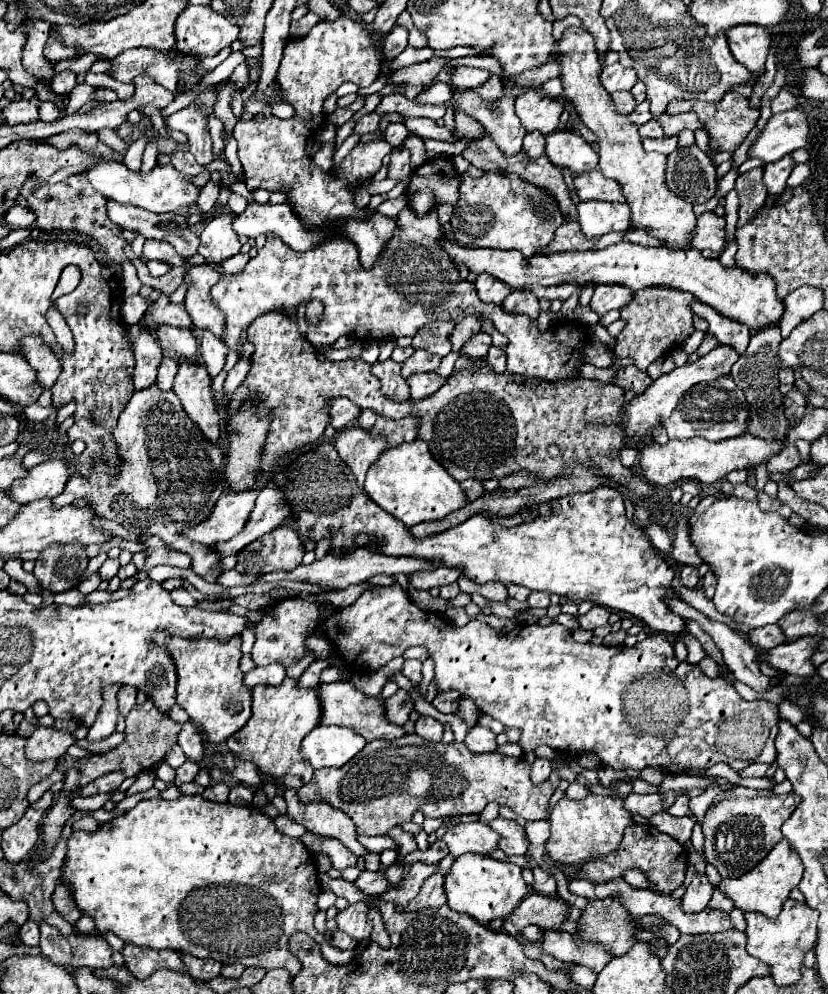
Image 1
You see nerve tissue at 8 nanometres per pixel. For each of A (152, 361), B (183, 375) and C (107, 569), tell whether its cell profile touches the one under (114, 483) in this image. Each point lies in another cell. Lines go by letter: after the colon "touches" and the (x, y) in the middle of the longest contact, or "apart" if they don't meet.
A: touches (146, 387)
B: touches (192, 420)
C: apart

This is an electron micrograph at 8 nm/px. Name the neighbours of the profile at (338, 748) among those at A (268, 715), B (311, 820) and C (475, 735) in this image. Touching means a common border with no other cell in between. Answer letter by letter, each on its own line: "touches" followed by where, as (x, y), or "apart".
A: touches (299, 750)
B: apart
C: apart

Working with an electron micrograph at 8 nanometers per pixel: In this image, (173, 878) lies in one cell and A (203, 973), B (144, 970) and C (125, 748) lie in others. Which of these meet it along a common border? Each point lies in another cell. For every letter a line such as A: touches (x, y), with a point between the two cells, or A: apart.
A: touches (201, 958)
B: touches (153, 948)
C: apart

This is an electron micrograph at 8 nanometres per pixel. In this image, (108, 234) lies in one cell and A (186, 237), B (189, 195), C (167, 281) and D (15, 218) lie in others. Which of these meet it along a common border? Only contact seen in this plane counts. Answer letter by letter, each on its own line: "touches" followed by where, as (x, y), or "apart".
A: touches (110, 218)
B: touches (94, 188)
C: touches (134, 264)
D: touches (32, 214)

